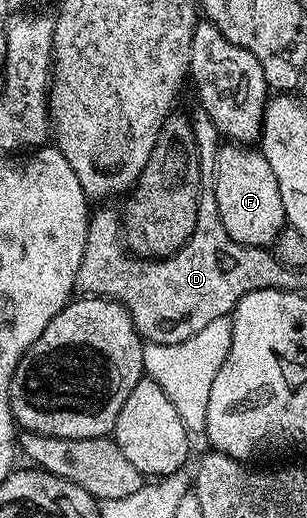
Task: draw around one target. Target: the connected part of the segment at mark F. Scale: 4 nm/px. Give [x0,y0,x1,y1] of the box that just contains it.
[215,141,285,247]

